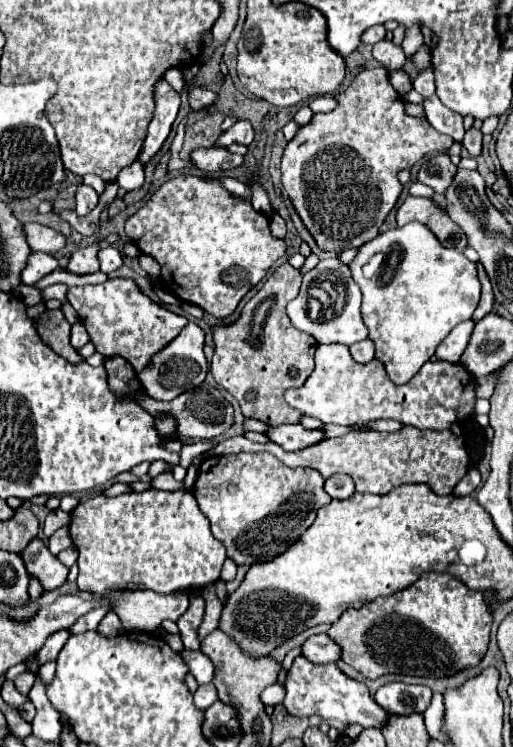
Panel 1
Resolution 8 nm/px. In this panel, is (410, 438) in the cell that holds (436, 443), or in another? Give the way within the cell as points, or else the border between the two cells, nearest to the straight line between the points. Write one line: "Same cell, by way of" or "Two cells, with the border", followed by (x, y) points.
Same cell, by way of (424, 444)

